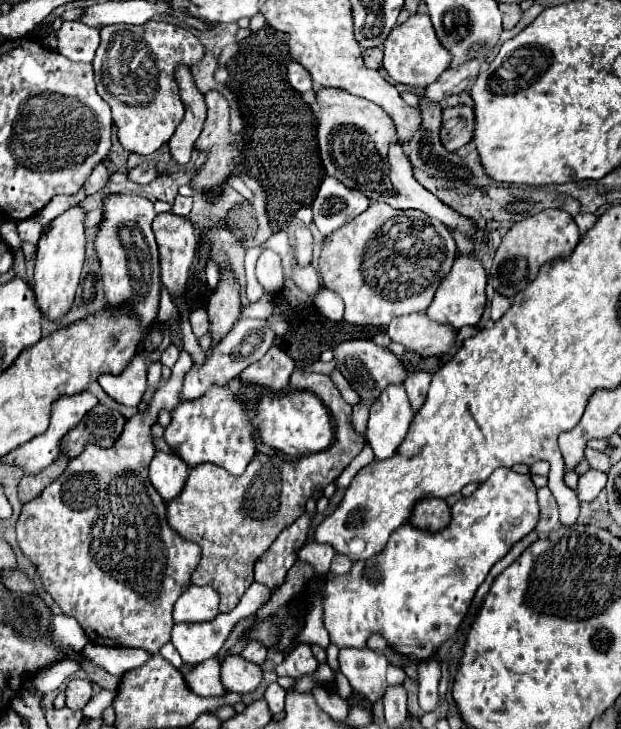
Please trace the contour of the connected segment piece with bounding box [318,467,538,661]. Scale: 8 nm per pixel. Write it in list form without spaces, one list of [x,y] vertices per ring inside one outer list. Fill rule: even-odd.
[[[506,467],[502,469],[496,469],[470,497],[462,497],[456,505],[452,505],[452,521],[446,529],[430,533],[404,523],[404,527],[398,527],[390,535],[388,545],[380,555],[356,561],[346,575],[328,575],[324,579],[324,585],[318,591],[324,609],[322,619],[326,631],[330,633],[330,641],[336,647],[364,649],[368,637],[378,633],[396,653],[428,661],[436,655],[442,643],[458,633],[476,589],[482,585],[492,565],[502,559],[514,543],[532,533],[538,521],[536,487],[530,475],[520,475]]]

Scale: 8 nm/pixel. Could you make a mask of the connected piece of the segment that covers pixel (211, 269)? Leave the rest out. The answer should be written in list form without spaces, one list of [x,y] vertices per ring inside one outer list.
[[[212,259],[208,261],[208,267],[206,267],[206,279],[208,279],[208,285],[214,289],[216,283],[220,281],[220,267],[218,263],[214,263]]]

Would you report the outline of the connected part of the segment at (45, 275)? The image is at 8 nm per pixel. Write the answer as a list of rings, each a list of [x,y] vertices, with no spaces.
[[[72,207],[60,217],[56,217],[50,229],[38,241],[38,255],[36,255],[36,271],[34,271],[34,295],[36,307],[48,321],[62,319],[74,303],[76,287],[80,283],[80,271],[84,263],[84,215],[86,211],[80,207]]]

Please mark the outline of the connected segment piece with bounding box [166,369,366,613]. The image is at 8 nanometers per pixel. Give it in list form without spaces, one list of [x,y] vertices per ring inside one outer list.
[[[296,369],[292,373],[290,387],[312,391],[334,415],[336,441],[330,449],[294,461],[282,453],[276,453],[272,457],[258,453],[256,459],[252,459],[252,463],[246,467],[246,473],[238,477],[232,477],[228,471],[212,463],[202,463],[190,469],[182,493],[174,501],[166,503],[168,525],[182,539],[194,541],[202,549],[202,559],[192,573],[192,583],[210,585],[218,591],[220,613],[232,611],[238,605],[238,601],[246,593],[246,585],[250,587],[254,583],[254,563],[268,551],[274,539],[304,513],[306,501],[312,491],[318,485],[332,483],[366,445],[364,437],[356,435],[350,427],[348,417],[352,407],[342,399],[330,377]]]

